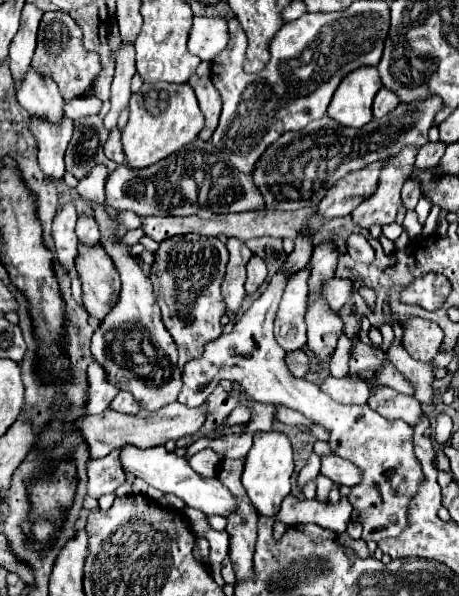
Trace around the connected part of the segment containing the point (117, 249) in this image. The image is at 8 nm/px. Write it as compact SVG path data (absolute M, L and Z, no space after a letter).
M95 166L83 180L79 180L76 187L76 191L85 198L85 202L93 206L95 220L99 224L103 238L103 248L115 262L115 268L121 276L121 298L113 306L113 310L105 316L99 330L93 334L91 354L95 362L105 366L105 376L109 378L109 382L113 382L113 386L131 392L133 398L145 410L157 410L169 402L175 402L183 386L181 370L177 368L177 348L171 334L165 330L161 322L161 312L155 302L153 286L147 274L143 274L137 256L129 252L129 246L113 238L113 228L117 226L117 222L105 212L103 206L105 200L103 186L107 176L109 172L105 166Z

